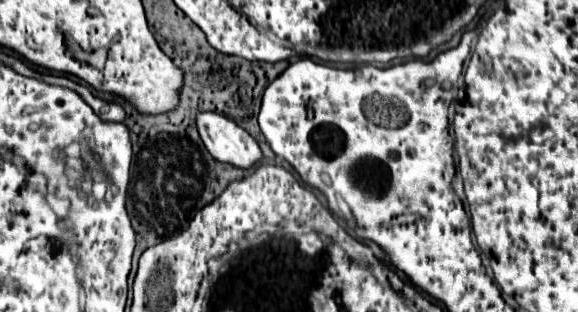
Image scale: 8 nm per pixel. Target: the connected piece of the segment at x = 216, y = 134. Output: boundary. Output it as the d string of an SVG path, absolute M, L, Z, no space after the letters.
M197 112L197 130L209 154L219 162L249 168L263 158L255 138L219 112Z

